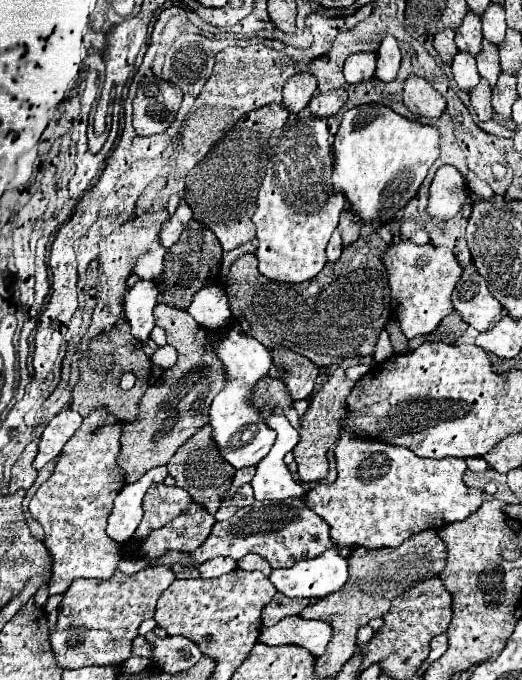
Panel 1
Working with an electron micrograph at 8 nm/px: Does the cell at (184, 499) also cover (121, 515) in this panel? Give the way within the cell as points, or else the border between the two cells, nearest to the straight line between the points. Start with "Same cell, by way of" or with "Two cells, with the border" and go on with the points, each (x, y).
Two cells, with the border (128, 543), (142, 521), (143, 499), (148, 488), (153, 483), (164, 483)

